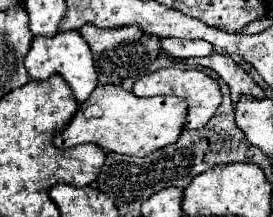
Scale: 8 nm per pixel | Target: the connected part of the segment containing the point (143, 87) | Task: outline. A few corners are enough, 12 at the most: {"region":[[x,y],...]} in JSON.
{"region":[[164,68],[134,84],[136,96],[188,102],[186,128],[204,128],[222,102],[202,70]]}

